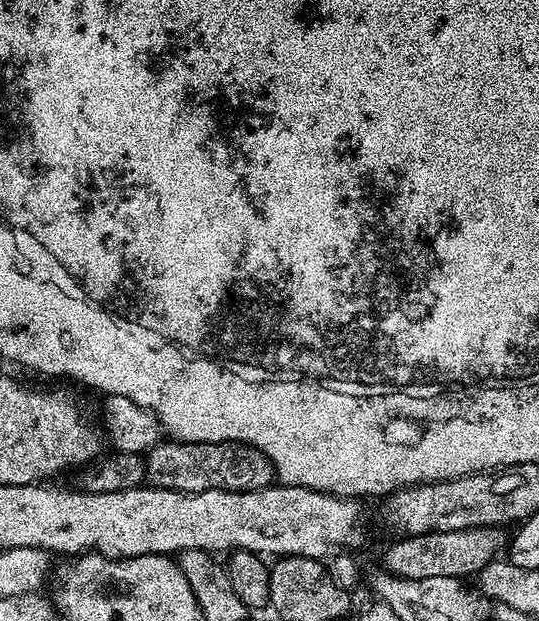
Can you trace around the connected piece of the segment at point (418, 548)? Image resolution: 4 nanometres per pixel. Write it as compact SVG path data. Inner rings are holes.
M490 526L488 528L468 528L464 531L452 531L452 532L428 532L428 533L421 533L418 536L410 536L399 538L392 542L392 544L384 553L384 565L383 568L393 574L395 577L402 577L408 579L428 579L428 578L459 578L459 579L466 579L466 576L472 575L475 576L479 574L479 572L488 564L489 562L495 560L499 553L498 551L502 548L502 550L507 546L508 543L508 533L505 528L501 526Z

